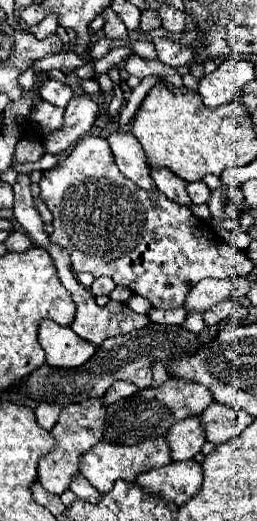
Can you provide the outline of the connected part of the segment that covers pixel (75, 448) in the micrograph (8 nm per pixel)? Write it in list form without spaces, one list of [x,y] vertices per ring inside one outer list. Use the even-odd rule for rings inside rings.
[[[88,399],[82,403],[74,403],[70,407],[64,407],[60,411],[60,417],[54,425],[54,429],[50,431],[50,435],[54,437],[54,447],[38,461],[38,481],[42,483],[42,487],[54,495],[62,495],[64,491],[68,491],[70,479],[72,475],[78,473],[78,463],[80,463],[80,455],[88,453],[94,449],[94,445],[102,439],[102,425],[104,425],[104,417],[106,417],[106,407],[102,405],[100,399]]]

